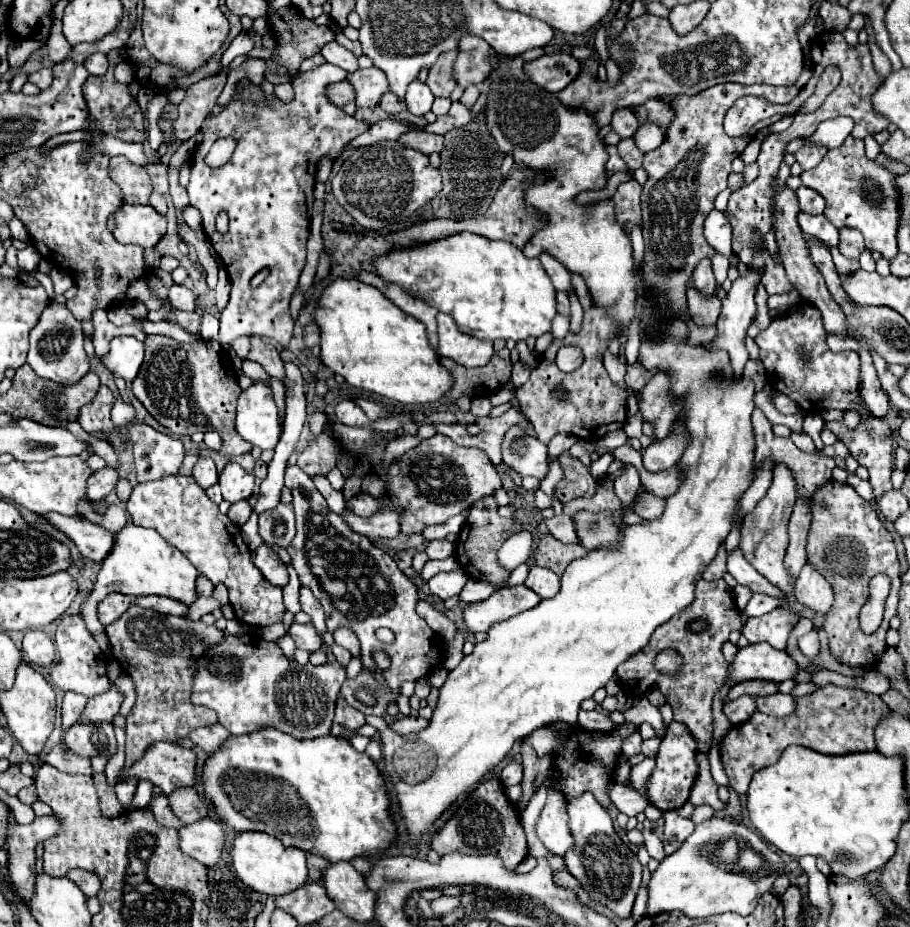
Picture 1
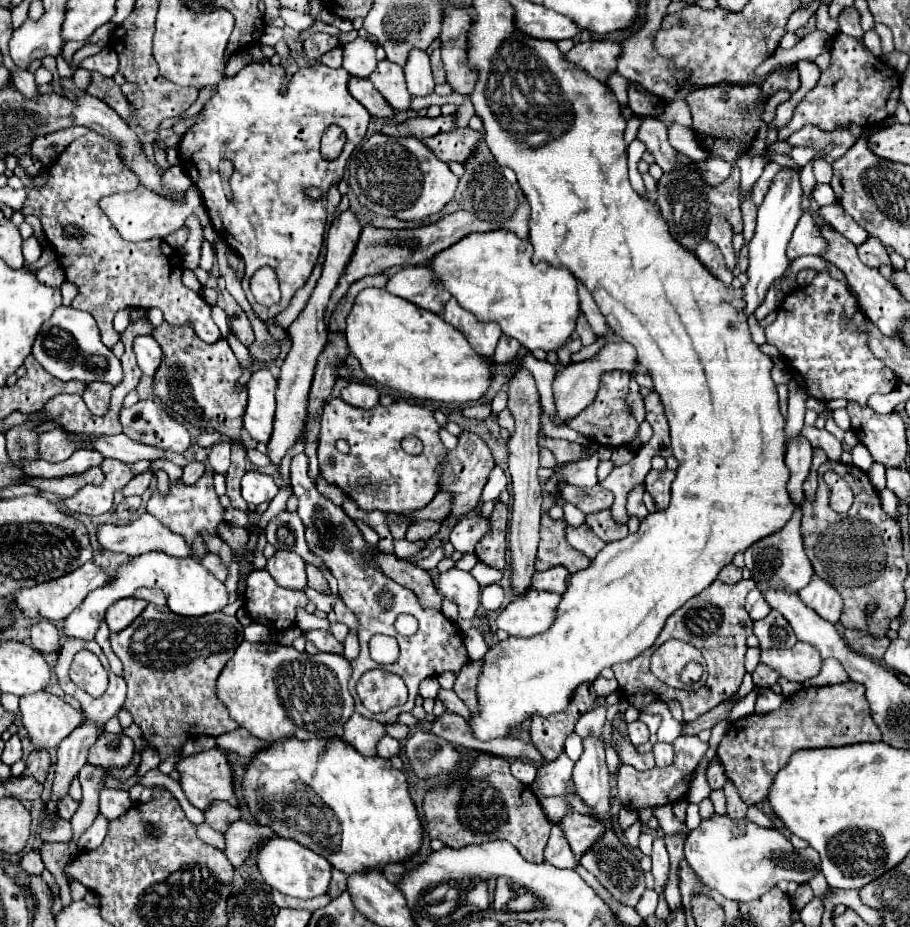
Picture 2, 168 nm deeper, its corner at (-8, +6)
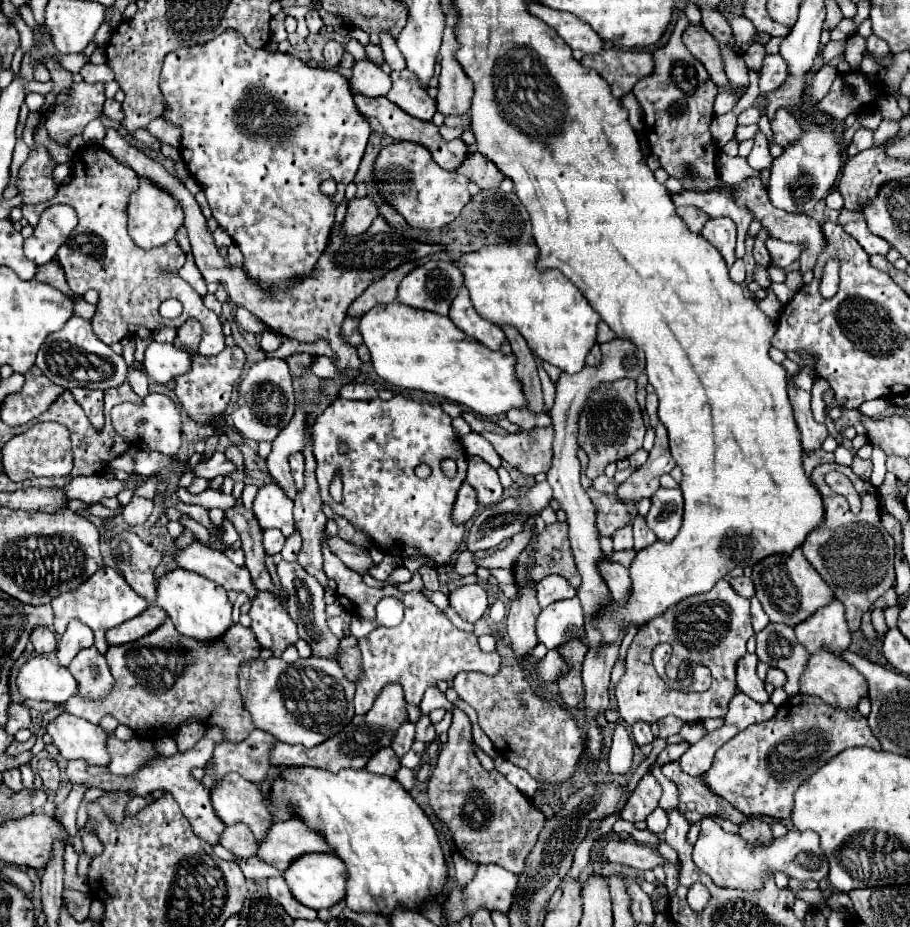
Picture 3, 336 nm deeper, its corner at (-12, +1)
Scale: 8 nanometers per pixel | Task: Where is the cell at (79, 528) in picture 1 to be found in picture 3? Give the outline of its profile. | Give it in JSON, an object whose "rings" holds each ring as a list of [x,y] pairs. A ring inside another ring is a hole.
{"rings":[[[200,540],[186,546],[186,550],[178,550],[174,546],[172,558],[180,568],[198,572],[200,576],[204,576],[208,580],[214,580],[216,584],[220,584],[226,590],[246,592],[250,596],[250,600],[256,596],[256,588],[250,580],[248,570],[244,566],[232,564],[224,556],[224,552],[212,550],[212,548],[204,546]]]}

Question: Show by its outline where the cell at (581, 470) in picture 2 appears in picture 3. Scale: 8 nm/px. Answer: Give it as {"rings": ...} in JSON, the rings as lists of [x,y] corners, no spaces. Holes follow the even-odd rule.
{"rings":[[[602,474],[602,476],[598,476],[598,478],[594,478],[594,480],[592,480],[592,488],[600,490],[600,492],[606,492],[606,494],[614,494],[616,482],[614,482],[614,480],[610,480],[606,474]]]}

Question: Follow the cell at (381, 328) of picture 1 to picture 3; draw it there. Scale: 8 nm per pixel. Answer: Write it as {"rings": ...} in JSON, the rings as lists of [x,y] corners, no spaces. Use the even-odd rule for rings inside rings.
{"rings":[[[392,302],[386,306],[374,306],[370,308],[362,318],[360,318],[360,326],[358,326],[364,344],[368,346],[370,354],[372,354],[372,366],[374,372],[404,390],[420,390],[420,392],[428,392],[428,394],[436,394],[442,396],[450,402],[468,406],[470,410],[474,410],[480,416],[496,416],[496,414],[506,414],[510,408],[522,408],[524,406],[524,396],[522,396],[522,388],[518,384],[518,380],[514,378],[514,356],[504,356],[502,352],[494,352],[488,350],[486,346],[482,346],[476,338],[466,336],[462,330],[458,330],[450,318],[434,314],[434,312],[426,312],[426,310],[418,310],[418,308],[410,308],[404,306],[400,302]]]}

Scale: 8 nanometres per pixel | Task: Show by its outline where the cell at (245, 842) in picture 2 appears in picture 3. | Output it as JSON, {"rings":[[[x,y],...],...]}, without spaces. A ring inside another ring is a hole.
{"rings":[[[290,818],[282,822],[274,819],[266,838],[258,842],[256,856],[284,872],[294,858],[306,852],[330,852],[330,848],[322,834],[310,830],[302,820]]]}

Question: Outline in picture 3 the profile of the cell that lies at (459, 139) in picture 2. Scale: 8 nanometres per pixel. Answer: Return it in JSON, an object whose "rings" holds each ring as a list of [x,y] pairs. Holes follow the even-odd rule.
{"rings":[[[470,152],[470,158],[466,158],[466,162],[462,162],[462,166],[456,172],[464,174],[480,188],[496,188],[504,178],[504,174],[494,166],[494,162],[490,162],[478,152]]]}

